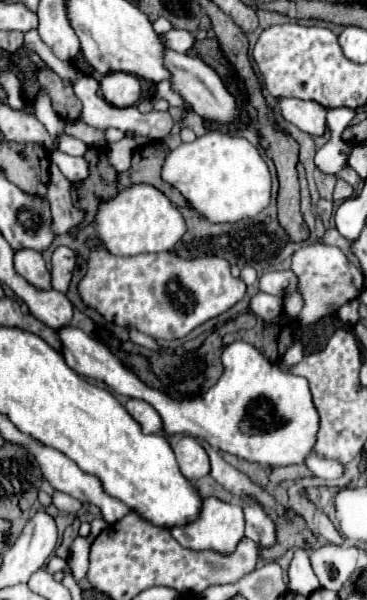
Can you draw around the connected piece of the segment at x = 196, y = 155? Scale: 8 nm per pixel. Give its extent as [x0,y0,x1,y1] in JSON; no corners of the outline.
[163,130,271,224]

